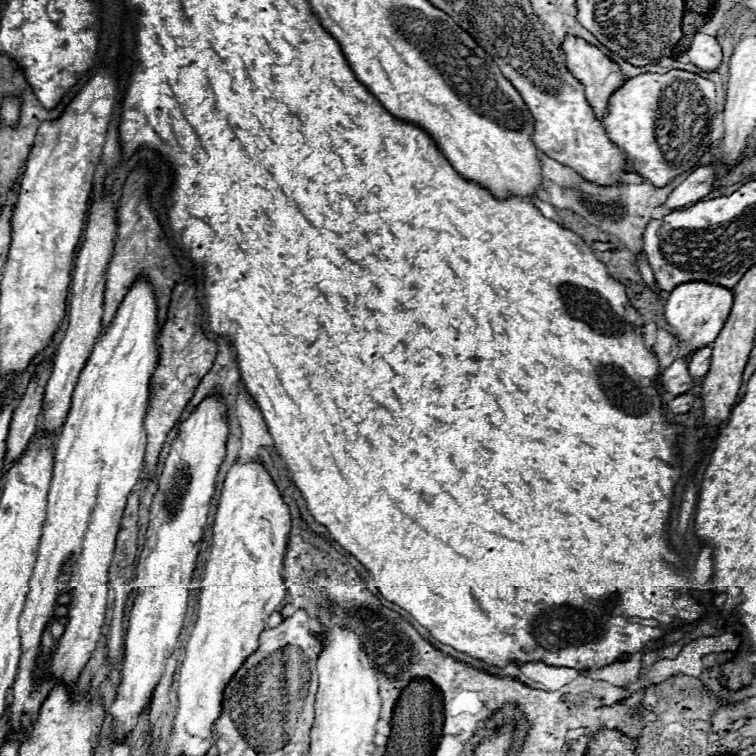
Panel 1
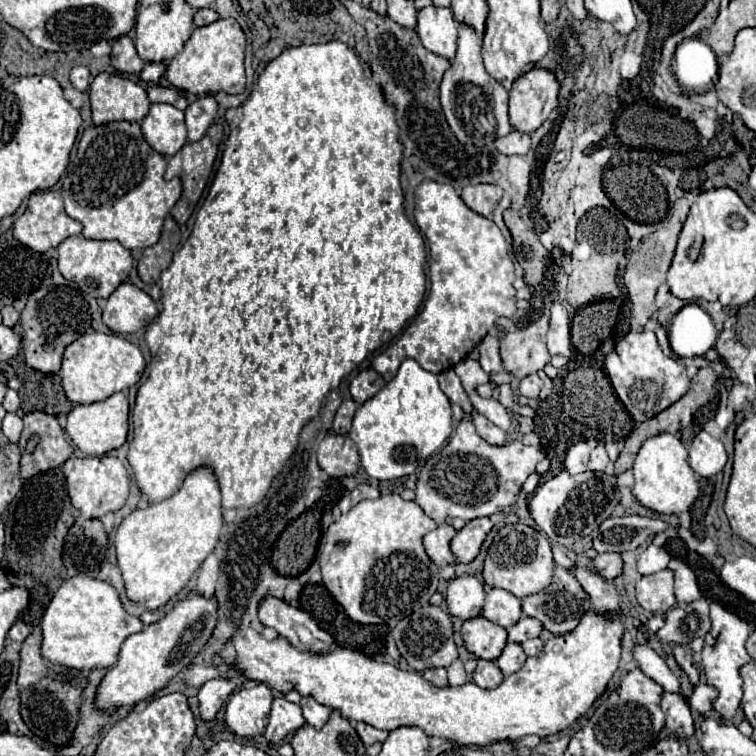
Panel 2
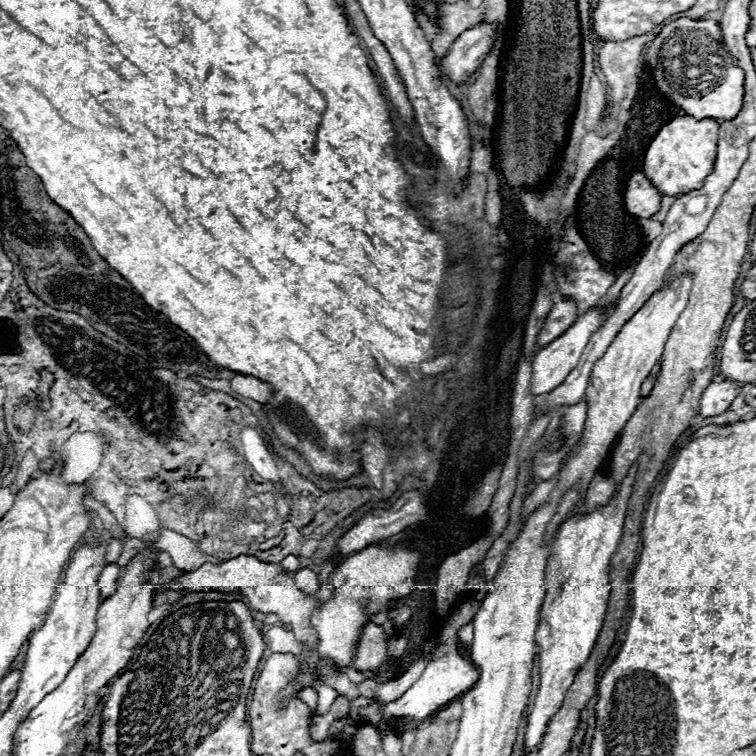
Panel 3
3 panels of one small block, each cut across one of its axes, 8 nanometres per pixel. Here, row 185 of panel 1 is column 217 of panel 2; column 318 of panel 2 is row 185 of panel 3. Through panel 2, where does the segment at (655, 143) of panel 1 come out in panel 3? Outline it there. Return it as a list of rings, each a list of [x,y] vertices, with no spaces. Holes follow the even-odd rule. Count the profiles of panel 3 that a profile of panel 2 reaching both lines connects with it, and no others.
[[[690,116],[674,118],[668,122],[652,140],[644,156],[644,176],[658,188],[664,196],[680,196],[690,190],[704,186],[706,176],[714,170],[716,150],[718,150],[718,122],[712,118],[696,120]]]

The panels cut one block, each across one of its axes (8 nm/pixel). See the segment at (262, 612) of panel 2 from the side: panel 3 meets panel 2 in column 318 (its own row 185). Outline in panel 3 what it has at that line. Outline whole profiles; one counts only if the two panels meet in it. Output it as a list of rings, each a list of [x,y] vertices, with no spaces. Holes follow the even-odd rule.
[[[632,172],[626,182],[624,204],[626,210],[640,218],[652,218],[660,210],[662,194],[652,186],[652,182],[642,172]]]

